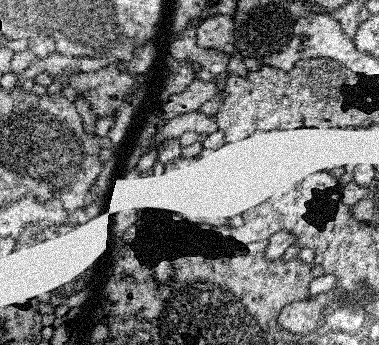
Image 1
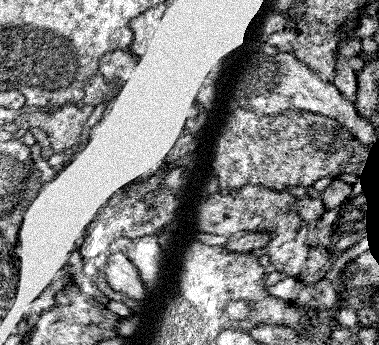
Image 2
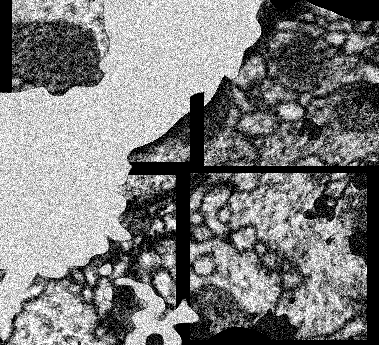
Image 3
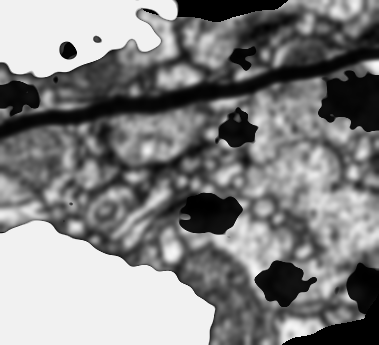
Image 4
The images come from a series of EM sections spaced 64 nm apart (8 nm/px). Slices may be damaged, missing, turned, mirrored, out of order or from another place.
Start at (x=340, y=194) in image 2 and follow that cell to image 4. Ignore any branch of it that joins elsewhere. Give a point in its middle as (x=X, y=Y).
(x=364, y=152)

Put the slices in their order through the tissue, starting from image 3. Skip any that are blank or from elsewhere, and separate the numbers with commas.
3, 4, 1, 2

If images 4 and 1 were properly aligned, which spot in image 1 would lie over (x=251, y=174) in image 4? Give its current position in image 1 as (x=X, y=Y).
(x=252, y=216)

